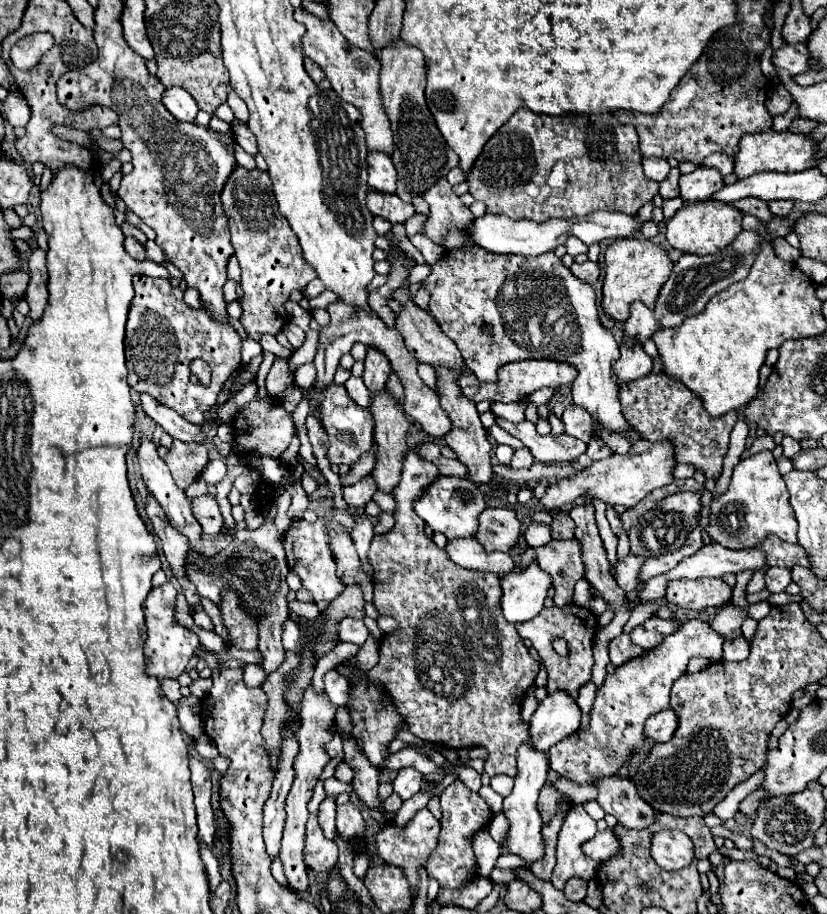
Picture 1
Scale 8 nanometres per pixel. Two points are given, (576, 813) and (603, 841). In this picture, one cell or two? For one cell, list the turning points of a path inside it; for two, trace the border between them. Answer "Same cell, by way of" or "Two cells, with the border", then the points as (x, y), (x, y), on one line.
Two cells, with the border (599, 832), (596, 832), (596, 835), (591, 840), (585, 841), (581, 845), (583, 853), (588, 858), (595, 860), (596, 864), (599, 865)

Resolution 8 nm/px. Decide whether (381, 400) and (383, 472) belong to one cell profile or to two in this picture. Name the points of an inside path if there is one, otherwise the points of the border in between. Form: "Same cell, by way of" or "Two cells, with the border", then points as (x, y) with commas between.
Same cell, by way of (381, 460)

